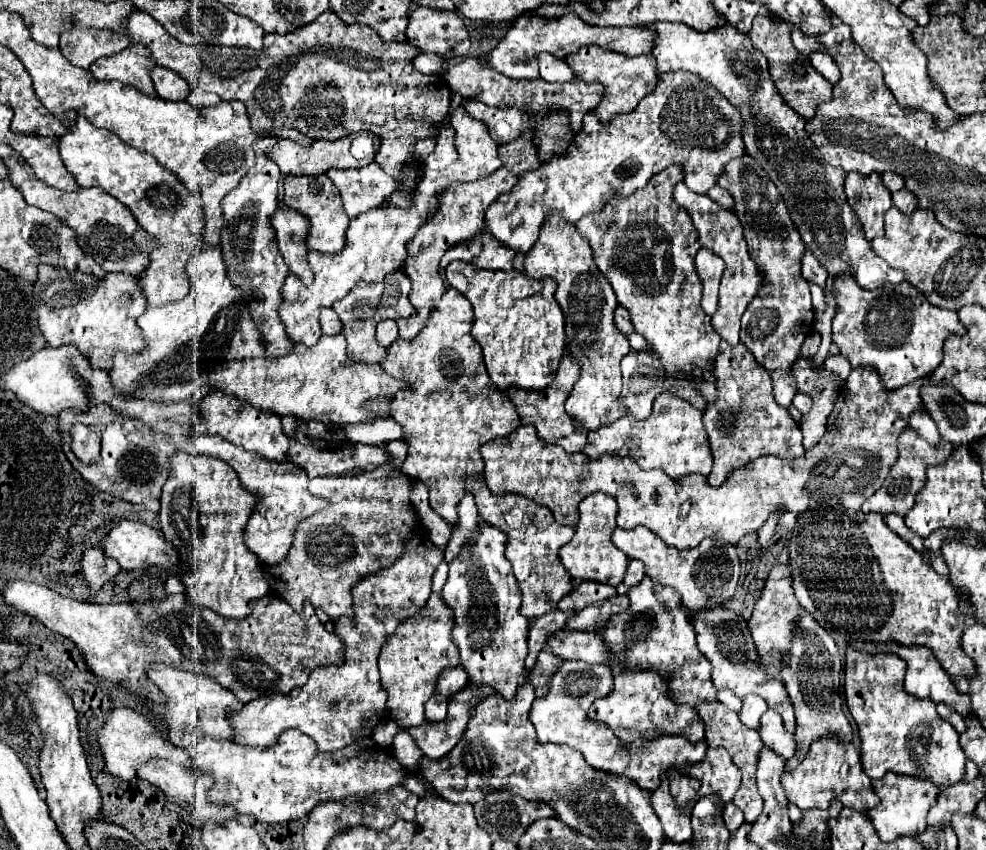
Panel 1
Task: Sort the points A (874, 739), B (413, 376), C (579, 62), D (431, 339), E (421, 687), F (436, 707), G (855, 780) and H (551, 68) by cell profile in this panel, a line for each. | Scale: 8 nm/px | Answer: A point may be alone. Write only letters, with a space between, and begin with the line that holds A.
A
B D
C
E
F
G
H

